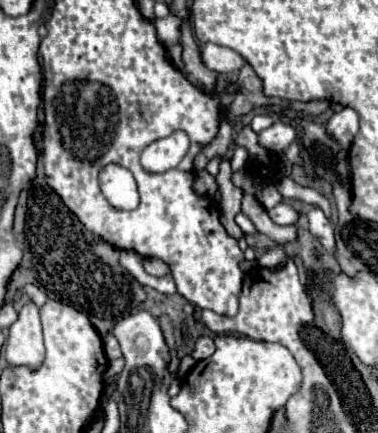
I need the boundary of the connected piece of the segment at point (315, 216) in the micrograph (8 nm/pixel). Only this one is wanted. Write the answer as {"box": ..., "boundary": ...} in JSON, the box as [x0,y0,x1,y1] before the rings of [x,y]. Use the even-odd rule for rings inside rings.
{"box":[307,207,337,257],"boundary":[[[319,207],[311,209],[307,213],[307,219],[309,219],[309,225],[311,225],[311,229],[309,229],[311,235],[317,237],[321,247],[335,257],[337,247],[335,247],[335,237],[333,237],[333,225],[329,223],[329,219],[323,215],[323,211]]]}

